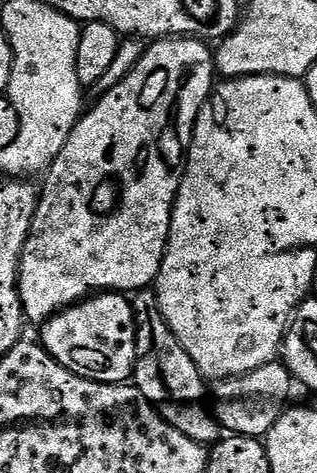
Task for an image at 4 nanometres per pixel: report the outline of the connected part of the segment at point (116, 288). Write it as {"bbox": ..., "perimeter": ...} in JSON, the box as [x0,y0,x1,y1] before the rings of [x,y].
{"bbox":[19,37,217,325],"perimeter":[[[172,37],[154,40],[144,50],[141,61],[137,61],[129,77],[122,79],[116,87],[110,87],[98,97],[99,104],[88,110],[76,123],[73,133],[69,133],[69,141],[65,141],[65,149],[57,153],[53,165],[45,172],[41,183],[41,194],[37,213],[31,222],[31,232],[25,243],[23,256],[19,262],[19,296],[23,302],[25,319],[28,324],[42,325],[53,318],[58,311],[64,311],[73,303],[82,303],[84,299],[96,293],[134,293],[150,288],[159,275],[163,264],[163,254],[167,251],[167,238],[171,232],[171,214],[175,208],[175,198],[183,180],[187,151],[191,148],[191,138],[195,132],[195,122],[211,92],[217,83],[215,56],[212,48],[198,37]]]}

